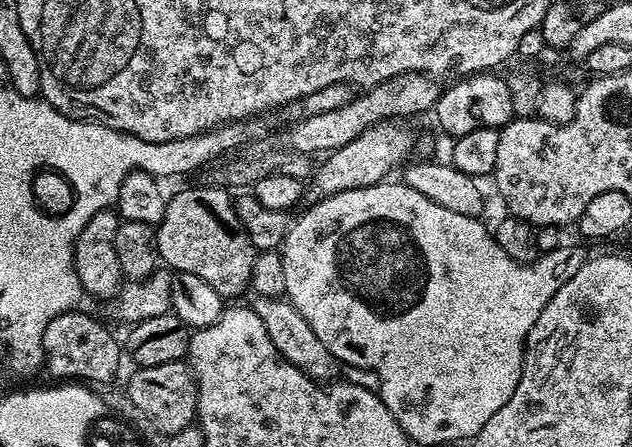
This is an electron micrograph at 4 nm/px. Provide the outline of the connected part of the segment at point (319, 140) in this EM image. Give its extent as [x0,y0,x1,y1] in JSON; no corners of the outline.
[274,73,441,154]

